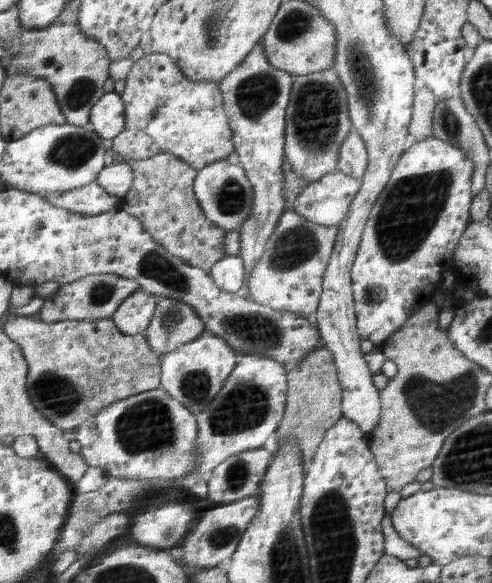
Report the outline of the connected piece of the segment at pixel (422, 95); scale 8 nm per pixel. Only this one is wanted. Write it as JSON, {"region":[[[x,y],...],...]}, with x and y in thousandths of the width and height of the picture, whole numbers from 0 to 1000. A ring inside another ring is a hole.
{"region":[[[846,146],[839,172],[835,228],[846,244],[880,235],[880,192],[884,192],[886,165],[862,146]]]}

